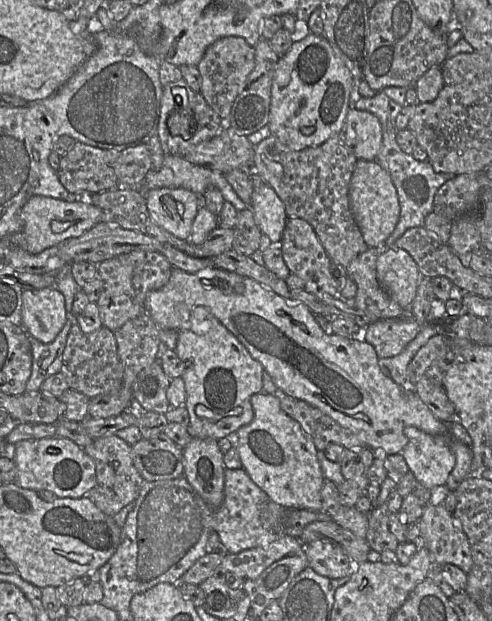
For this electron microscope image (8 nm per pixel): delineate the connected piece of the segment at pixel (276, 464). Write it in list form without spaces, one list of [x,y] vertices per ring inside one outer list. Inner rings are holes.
[[[264,392],[256,393],[251,396],[250,402],[254,411],[252,422],[226,436],[233,440],[233,446],[237,446],[242,468],[275,503],[290,509],[323,511],[321,489],[324,476],[317,457],[318,450],[311,437],[304,432],[296,420],[281,409],[280,401],[274,395]]]

